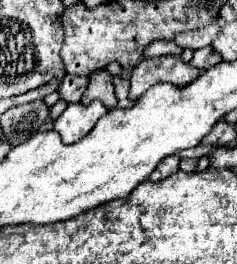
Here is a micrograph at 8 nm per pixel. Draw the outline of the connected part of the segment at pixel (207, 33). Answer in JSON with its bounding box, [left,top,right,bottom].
[174,24,220,50]

